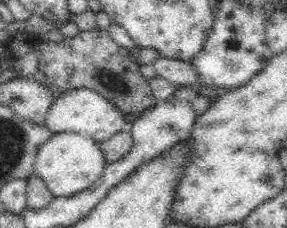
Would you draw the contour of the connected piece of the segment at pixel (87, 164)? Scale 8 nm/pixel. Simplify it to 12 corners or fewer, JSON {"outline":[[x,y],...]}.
{"outline":[[55,133],[34,174],[57,198],[92,188],[108,160],[100,142]]}

